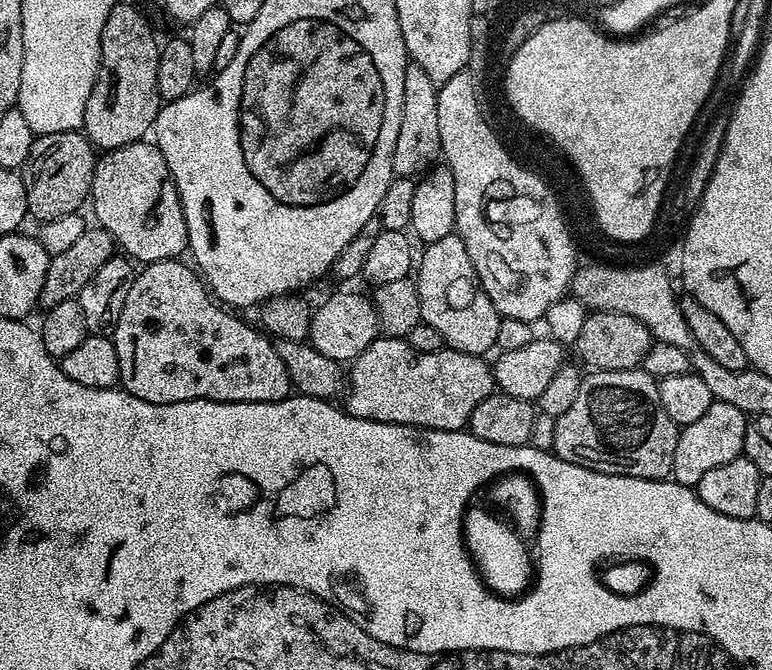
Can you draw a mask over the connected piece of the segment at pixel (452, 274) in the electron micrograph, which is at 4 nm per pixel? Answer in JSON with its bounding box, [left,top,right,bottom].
[414,234,500,356]

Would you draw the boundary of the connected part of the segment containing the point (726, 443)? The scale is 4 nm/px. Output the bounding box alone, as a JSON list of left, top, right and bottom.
[671,400,749,486]

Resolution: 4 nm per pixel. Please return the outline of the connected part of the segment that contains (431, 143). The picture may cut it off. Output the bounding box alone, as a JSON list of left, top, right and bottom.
[392,63,442,178]

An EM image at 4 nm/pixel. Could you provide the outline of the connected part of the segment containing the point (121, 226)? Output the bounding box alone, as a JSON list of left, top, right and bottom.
[90,142,188,265]

